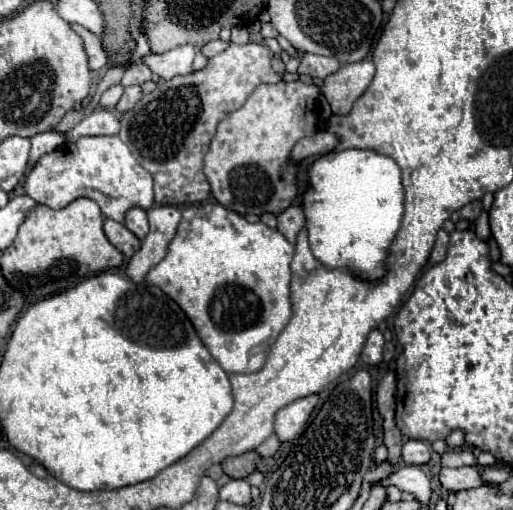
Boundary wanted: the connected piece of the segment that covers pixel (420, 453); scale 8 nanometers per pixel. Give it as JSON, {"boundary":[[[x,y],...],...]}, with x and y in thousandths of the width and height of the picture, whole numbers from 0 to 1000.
{"boundary":[[[793,865],[786,873],[786,904],[793,912],[828,912],[836,904],[836,876],[828,865]]]}

